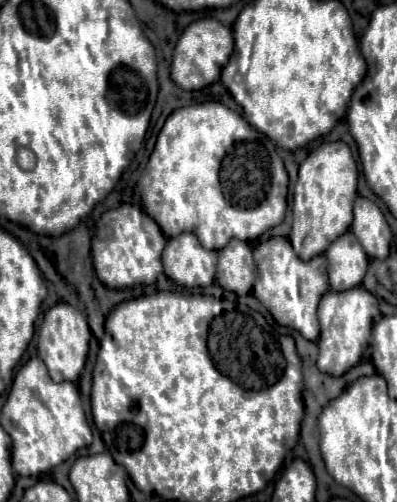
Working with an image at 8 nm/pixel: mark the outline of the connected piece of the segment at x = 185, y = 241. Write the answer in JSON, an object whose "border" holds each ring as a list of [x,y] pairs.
{"border":[[[181,233],[167,241],[163,251],[165,275],[183,287],[207,287],[215,279],[217,251],[203,249],[193,233]]]}

